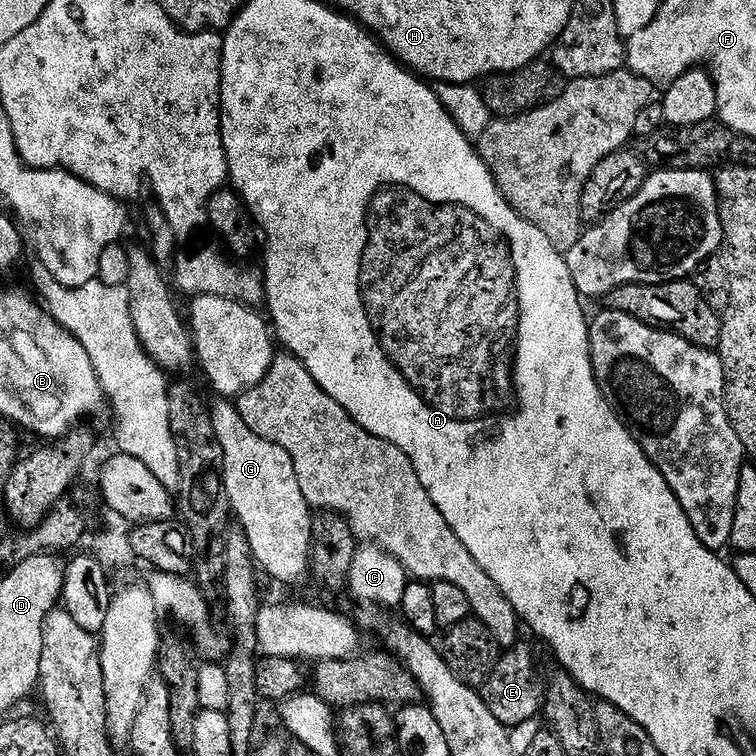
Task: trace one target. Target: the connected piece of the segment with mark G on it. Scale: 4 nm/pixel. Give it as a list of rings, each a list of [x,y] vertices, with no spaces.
[[[218,398],[214,402],[210,411],[222,448],[224,492],[233,517],[246,534],[259,569],[278,582],[296,582],[307,576],[311,567],[314,512],[302,495],[293,459],[282,446],[259,438],[250,430],[229,399]]]

